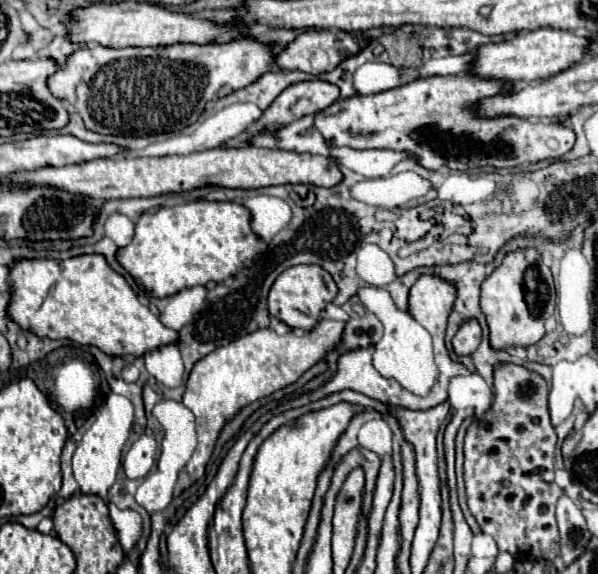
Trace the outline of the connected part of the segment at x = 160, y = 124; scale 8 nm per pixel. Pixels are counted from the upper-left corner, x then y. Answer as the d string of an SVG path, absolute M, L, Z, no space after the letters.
M238 37L228 43L178 43L168 47L126 47L126 49L110 49L102 45L94 45L88 49L78 49L68 61L48 79L50 91L74 105L84 119L86 127L102 133L102 135L126 135L126 137L144 137L154 133L182 131L184 127L198 121L206 103L216 101L220 95L234 93L258 77L262 77L274 65L276 55L282 51L282 45L260 43L254 37Z

